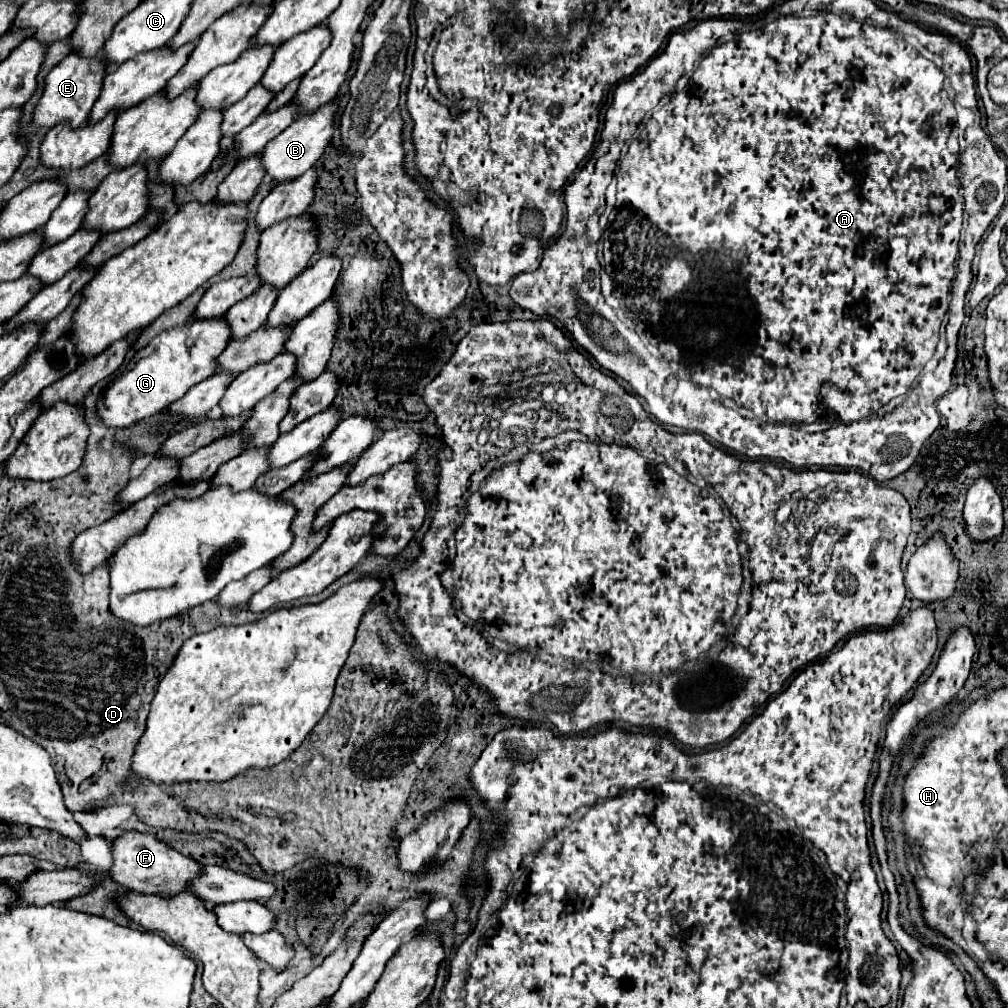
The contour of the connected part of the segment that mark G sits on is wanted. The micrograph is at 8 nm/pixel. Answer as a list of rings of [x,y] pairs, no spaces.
[[[194,321],[160,333],[144,349],[136,351],[134,365],[114,379],[96,403],[98,419],[110,429],[128,429],[146,417],[160,413],[166,405],[184,397],[196,383],[208,379],[216,371],[216,357],[228,345],[228,329],[216,321]]]

